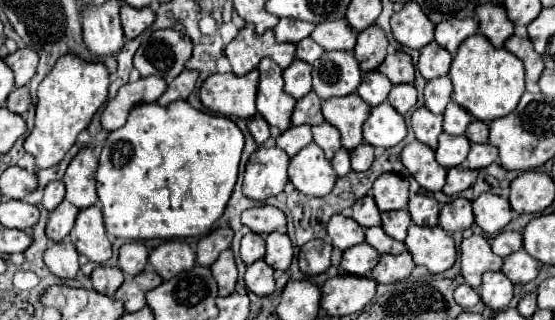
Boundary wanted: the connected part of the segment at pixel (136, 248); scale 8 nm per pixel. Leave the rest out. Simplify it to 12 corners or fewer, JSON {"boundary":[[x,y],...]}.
{"boundary":[[143,243],[119,249],[119,269],[139,275],[147,267],[149,251]]}

